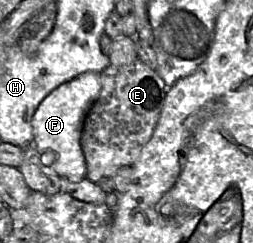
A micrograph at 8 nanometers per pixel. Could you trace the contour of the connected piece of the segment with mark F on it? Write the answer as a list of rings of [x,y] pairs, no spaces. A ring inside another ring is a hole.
[[[85,72],[54,89],[38,106],[33,119],[33,142],[42,162],[52,167],[60,177],[80,182],[87,175],[81,136],[85,119],[101,91],[101,75]]]

